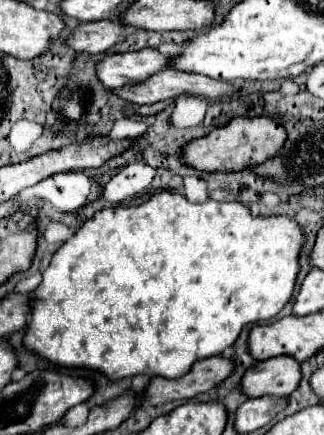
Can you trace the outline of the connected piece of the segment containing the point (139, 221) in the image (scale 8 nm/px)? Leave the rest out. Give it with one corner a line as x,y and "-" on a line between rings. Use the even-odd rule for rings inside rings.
159,191
149,201
137,205
137,207
109,207
97,211
91,219
87,219
77,233
61,245
49,263
49,267
43,271
41,285
31,293
29,301
29,317
27,317
27,331
23,337
23,347
37,355
43,361
49,361
57,367
65,369
89,369
105,375
111,381
133,377
139,373
145,375
161,375
161,377
179,377
185,375
191,365
199,359
219,355
227,347
235,343
241,329
255,321
265,321
275,317
283,305
289,301
295,285
295,275
299,271
299,249
305,241
305,235
301,227
285,217
285,215
273,215
273,217
253,217
251,211
241,203
219,203
209,199
207,203
189,203
183,195
171,193
171,191

